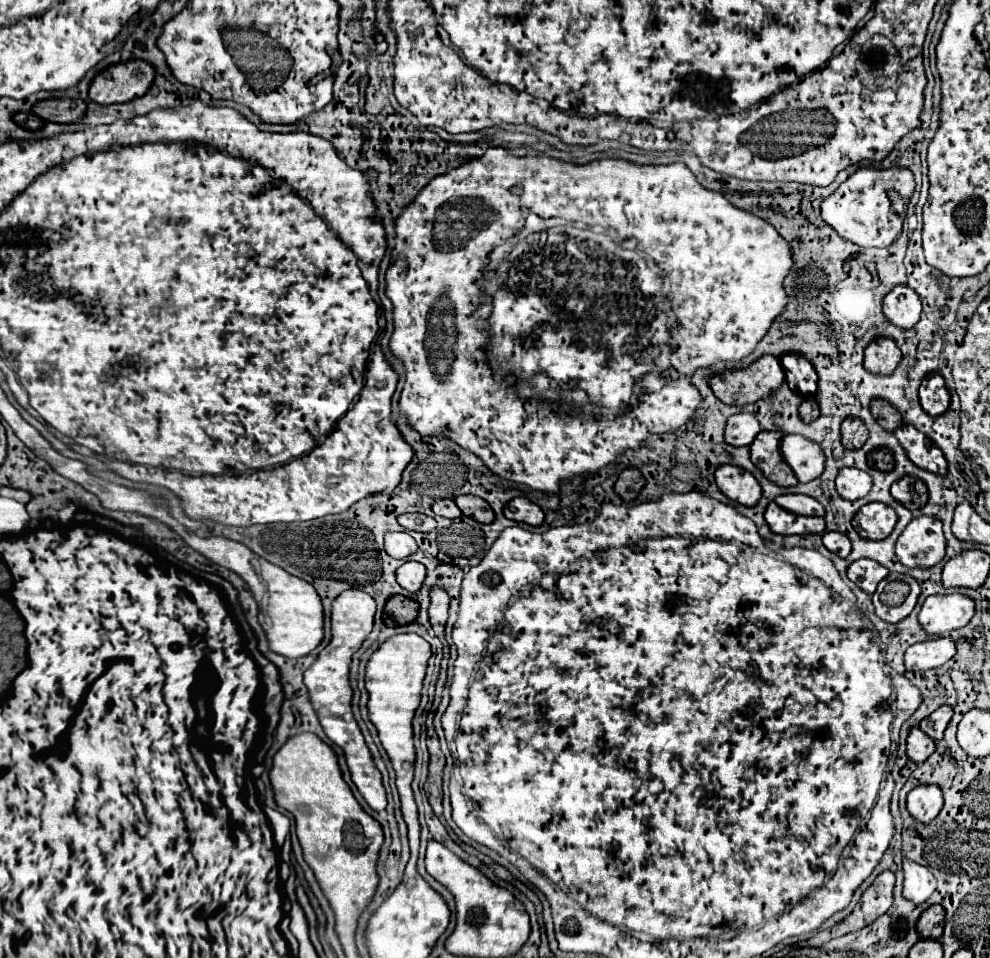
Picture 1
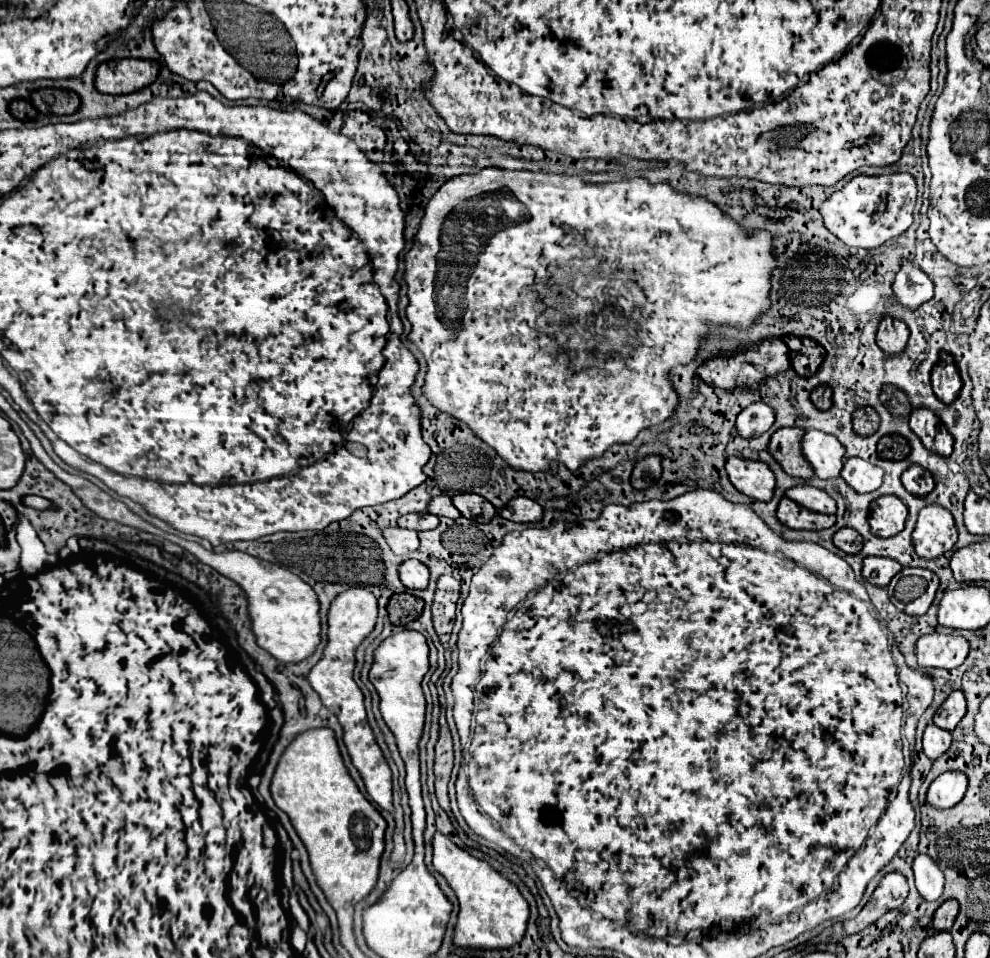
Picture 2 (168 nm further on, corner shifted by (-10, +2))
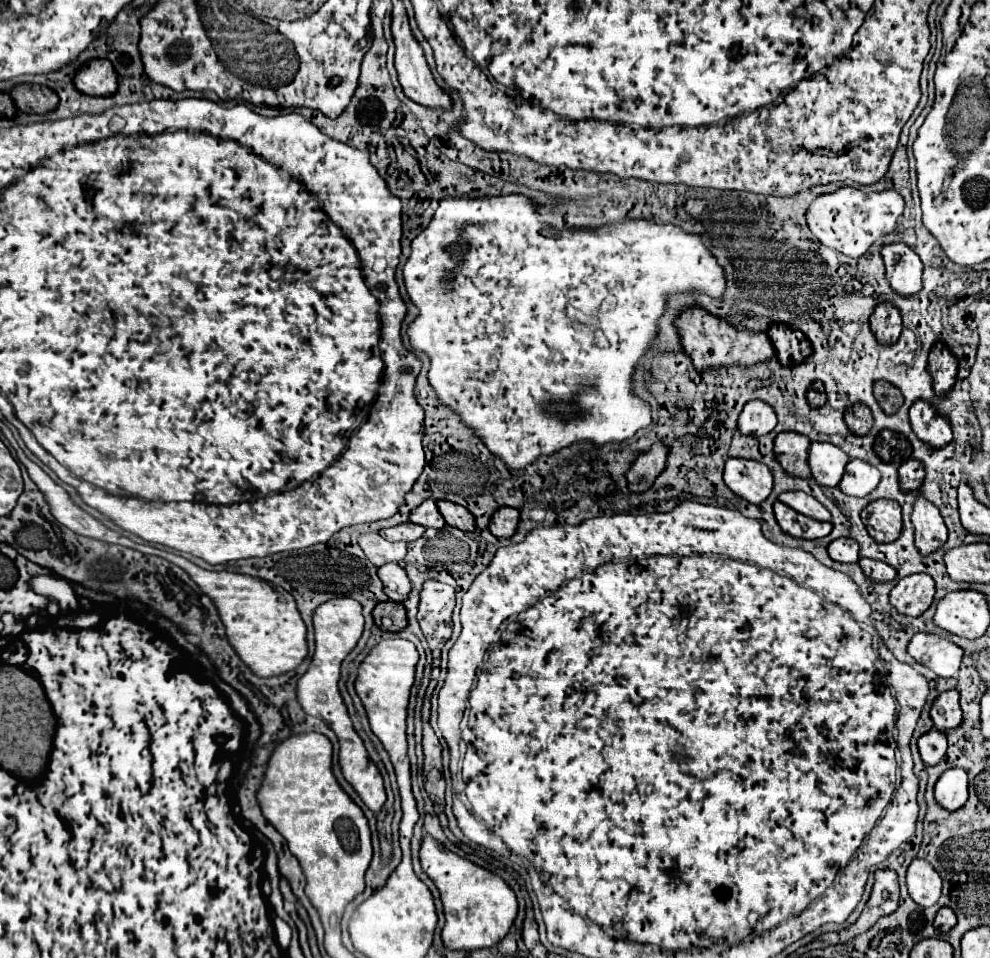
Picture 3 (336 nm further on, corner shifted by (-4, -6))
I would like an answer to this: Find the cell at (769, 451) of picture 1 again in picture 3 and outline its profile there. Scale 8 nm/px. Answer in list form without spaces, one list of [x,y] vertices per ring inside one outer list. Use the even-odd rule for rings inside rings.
[[[780,433],[774,439],[774,455],[776,461],[782,465],[782,469],[788,475],[810,479],[810,467],[808,467],[808,447],[810,439],[798,433]]]

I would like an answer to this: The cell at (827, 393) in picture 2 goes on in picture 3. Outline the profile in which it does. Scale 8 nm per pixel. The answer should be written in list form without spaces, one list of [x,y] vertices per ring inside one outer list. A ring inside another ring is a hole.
[[[810,387],[806,399],[808,399],[808,403],[810,403],[812,407],[822,407],[822,405],[826,403],[826,393],[824,393],[824,389],[820,389],[820,387]]]

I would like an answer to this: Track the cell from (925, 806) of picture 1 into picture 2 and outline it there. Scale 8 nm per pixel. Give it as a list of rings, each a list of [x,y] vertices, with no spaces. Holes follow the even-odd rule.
[[[946,771],[928,789],[928,803],[938,809],[954,807],[968,789],[968,777],[960,771]]]

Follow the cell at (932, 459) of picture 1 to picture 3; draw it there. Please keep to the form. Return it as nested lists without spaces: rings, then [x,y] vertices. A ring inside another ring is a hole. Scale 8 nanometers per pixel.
[[[916,401],[910,407],[910,425],[916,437],[930,447],[944,447],[952,441],[952,431],[948,421],[926,401]]]

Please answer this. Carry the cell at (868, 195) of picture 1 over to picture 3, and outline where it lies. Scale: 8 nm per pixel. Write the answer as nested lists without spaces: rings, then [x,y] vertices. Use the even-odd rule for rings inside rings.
[[[840,187],[834,193],[826,193],[814,199],[806,211],[806,221],[814,237],[852,259],[862,257],[876,239],[882,239],[896,231],[898,217],[904,213],[904,197],[896,191],[864,193],[856,187]]]

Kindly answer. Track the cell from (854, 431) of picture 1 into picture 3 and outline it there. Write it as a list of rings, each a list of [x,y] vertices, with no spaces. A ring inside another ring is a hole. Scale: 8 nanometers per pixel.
[[[860,403],[846,409],[844,421],[846,421],[848,429],[854,435],[866,435],[872,429],[872,425],[874,425],[874,419],[872,419],[870,409],[866,405],[860,405]]]

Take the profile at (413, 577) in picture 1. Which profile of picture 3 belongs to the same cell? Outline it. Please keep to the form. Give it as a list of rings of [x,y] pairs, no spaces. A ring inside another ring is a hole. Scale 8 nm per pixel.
[[[398,563],[382,565],[378,569],[378,575],[382,577],[384,593],[390,597],[390,601],[404,603],[408,599],[408,595],[412,591],[412,583],[408,579],[408,573]]]

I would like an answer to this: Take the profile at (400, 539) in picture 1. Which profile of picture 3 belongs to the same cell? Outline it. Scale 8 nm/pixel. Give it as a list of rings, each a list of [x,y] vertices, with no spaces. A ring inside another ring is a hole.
[[[364,533],[360,537],[360,547],[364,549],[366,557],[370,557],[370,561],[374,561],[374,565],[386,565],[386,563],[398,563],[406,557],[406,543],[404,541],[396,541],[390,543],[386,539],[382,539],[378,533]]]

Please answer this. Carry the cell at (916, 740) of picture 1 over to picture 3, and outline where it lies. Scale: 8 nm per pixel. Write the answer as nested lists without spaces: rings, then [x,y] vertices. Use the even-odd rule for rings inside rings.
[[[930,729],[918,739],[918,749],[926,765],[936,765],[942,761],[946,753],[946,735],[940,733],[938,729]]]

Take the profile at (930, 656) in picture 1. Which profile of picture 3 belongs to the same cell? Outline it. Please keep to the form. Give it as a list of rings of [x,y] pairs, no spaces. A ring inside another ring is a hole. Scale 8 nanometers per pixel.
[[[916,633],[908,645],[908,653],[938,677],[954,677],[962,665],[962,649],[932,633]]]

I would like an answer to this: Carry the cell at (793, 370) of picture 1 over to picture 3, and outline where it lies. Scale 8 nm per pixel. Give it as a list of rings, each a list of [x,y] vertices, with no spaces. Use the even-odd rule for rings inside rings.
[[[774,325],[774,329],[768,331],[768,337],[776,349],[776,359],[786,367],[804,363],[812,353],[812,345],[806,341],[806,335],[790,329],[788,325]]]

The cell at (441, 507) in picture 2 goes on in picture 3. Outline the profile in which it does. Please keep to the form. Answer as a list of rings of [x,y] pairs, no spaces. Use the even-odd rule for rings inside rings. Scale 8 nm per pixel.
[[[424,501],[418,509],[414,509],[414,513],[410,515],[410,521],[424,527],[436,527],[436,529],[442,529],[446,525],[446,521],[442,519],[436,507],[436,501]]]

